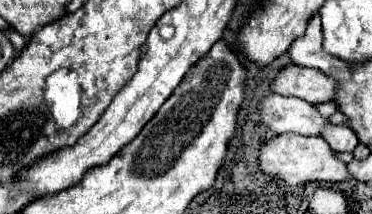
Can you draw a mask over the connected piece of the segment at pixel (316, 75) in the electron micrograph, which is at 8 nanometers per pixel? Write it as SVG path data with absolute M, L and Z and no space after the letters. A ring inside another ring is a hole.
M288 64L272 82L272 90L280 96L296 96L310 104L332 102L338 92L338 82L316 68Z

